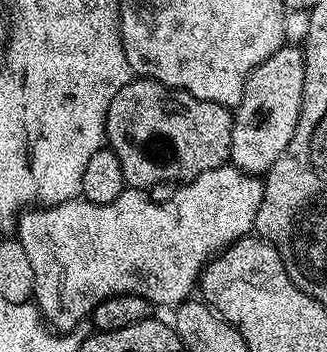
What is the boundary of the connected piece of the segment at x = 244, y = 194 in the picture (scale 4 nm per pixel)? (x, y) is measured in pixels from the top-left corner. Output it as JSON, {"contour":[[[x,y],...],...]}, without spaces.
{"contour":[[[224,164],[220,167],[216,167],[212,171],[204,171],[204,175],[200,175],[199,177],[194,177],[192,180],[187,181],[185,183],[179,184],[177,186],[178,189],[174,194],[171,195],[167,201],[153,201],[150,198],[151,194],[149,192],[140,190],[140,189],[131,189],[129,187],[122,190],[122,194],[118,196],[112,203],[108,203],[107,205],[97,205],[96,203],[92,203],[91,201],[87,201],[85,199],[75,199],[72,201],[65,201],[64,203],[60,203],[59,205],[47,205],[45,207],[30,207],[25,210],[17,218],[16,226],[18,225],[18,233],[16,233],[16,240],[22,244],[24,247],[24,252],[28,255],[28,260],[32,262],[32,271],[34,272],[34,295],[32,298],[33,304],[37,305],[38,312],[41,313],[43,321],[46,322],[47,325],[53,327],[58,331],[65,331],[68,329],[78,329],[81,326],[81,321],[85,322],[87,318],[89,318],[90,314],[93,313],[94,308],[100,303],[104,303],[104,299],[108,299],[112,295],[140,295],[144,299],[148,299],[150,301],[151,306],[158,307],[158,305],[170,305],[169,307],[177,307],[182,304],[183,301],[187,300],[191,296],[190,293],[195,292],[196,282],[201,278],[202,271],[206,267],[206,262],[210,260],[211,257],[218,256],[219,253],[222,252],[223,249],[226,248],[227,245],[233,243],[233,241],[239,241],[241,237],[247,236],[253,230],[254,220],[256,219],[256,211],[260,211],[260,199],[262,198],[262,187],[263,182],[259,180],[257,176],[253,173],[245,173],[244,171],[240,171],[236,168],[236,166],[232,164]]]}

